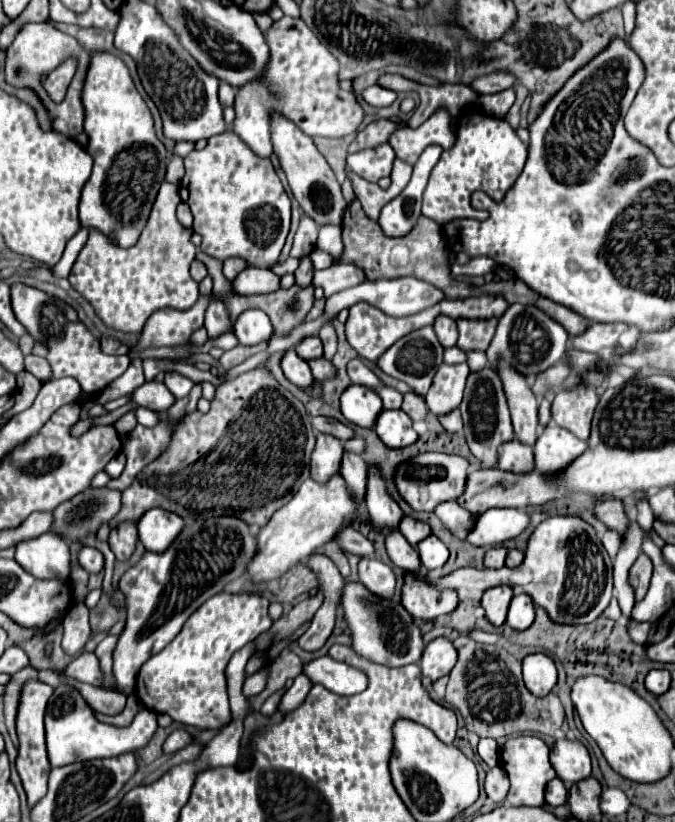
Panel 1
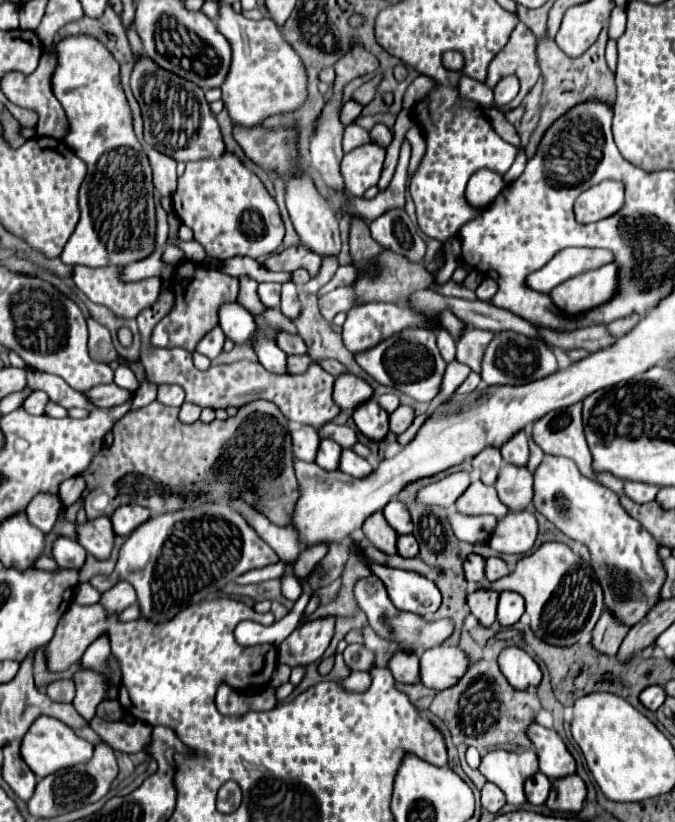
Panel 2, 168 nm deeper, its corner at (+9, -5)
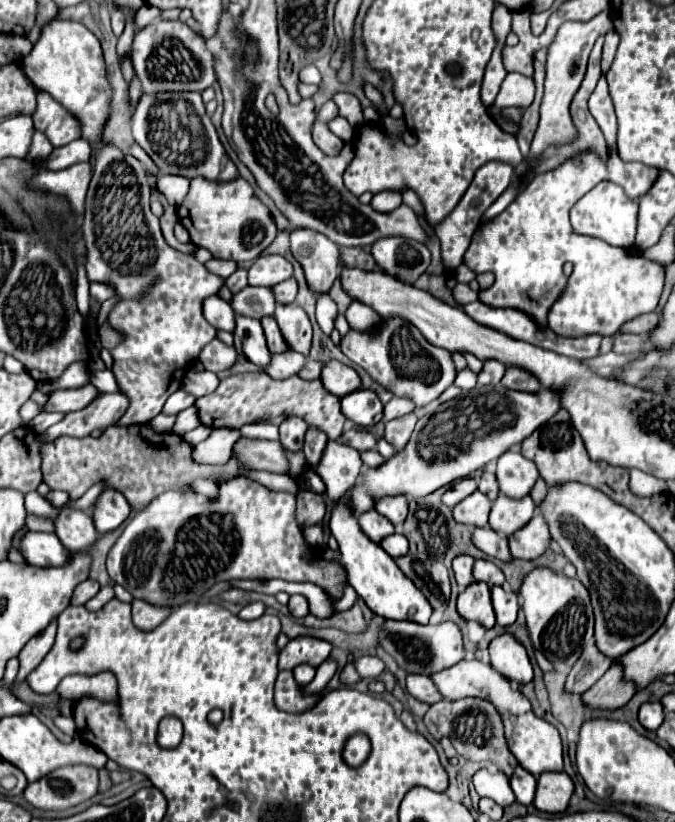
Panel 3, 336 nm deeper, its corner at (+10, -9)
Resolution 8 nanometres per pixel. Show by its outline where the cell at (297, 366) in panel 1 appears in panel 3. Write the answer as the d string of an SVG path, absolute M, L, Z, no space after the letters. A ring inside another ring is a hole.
M236 315L236 327L232 335L234 335L234 347L238 355L242 355L244 351L244 357L256 363L258 367L264 367L270 361L270 351L266 347L264 331L258 319Z

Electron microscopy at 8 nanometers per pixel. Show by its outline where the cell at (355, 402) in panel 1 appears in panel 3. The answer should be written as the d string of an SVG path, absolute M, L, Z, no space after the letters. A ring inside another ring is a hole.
M328 361L328 363L324 363L320 381L322 381L324 389L330 391L336 397L348 395L350 391L360 389L360 377L358 377L358 373L352 367L340 363L340 361Z

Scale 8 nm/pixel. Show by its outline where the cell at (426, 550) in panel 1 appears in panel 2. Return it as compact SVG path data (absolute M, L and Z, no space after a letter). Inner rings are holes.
M403 535L399 541L397 541L397 551L401 557L405 559L413 559L413 557L419 557L419 543L413 535Z

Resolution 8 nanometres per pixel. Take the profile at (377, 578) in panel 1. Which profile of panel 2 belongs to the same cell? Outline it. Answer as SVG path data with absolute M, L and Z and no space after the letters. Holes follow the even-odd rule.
M373 575L367 577L367 579L359 579L355 583L355 599L359 603L359 607L365 611L365 615L369 617L369 625L373 627L373 631L377 635L381 635L383 639L387 639L389 643L399 643L399 647L407 649L407 651L415 651L419 645L423 645L425 649L429 647L435 647L435 645L441 645L451 633L453 633L453 623L449 619L439 619L439 621L427 621L423 617L417 617L417 615L411 615L411 613L403 613L399 609L395 609L395 605L391 603L389 595L387 595L387 589L383 587L381 579L375 577L373 581Z

